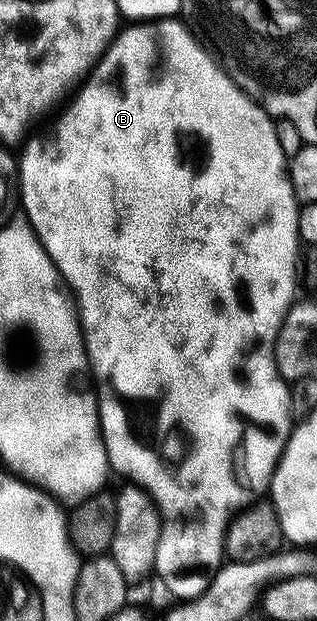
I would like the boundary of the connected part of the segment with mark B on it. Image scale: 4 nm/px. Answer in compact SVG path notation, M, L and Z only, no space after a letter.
M170 17L170 18L165 18L165 19L162 19L162 20L143 20L143 21L140 21L140 22L139 22L139 23L138 23L138 24L131 24L131 25L128 25L128 26L131 26L131 27L129 27L129 28L128 28L128 30L127 30L127 27L126 27L126 28L123 28L123 29L120 29L120 31L119 31L119 33L118 33L118 34L116 34L116 36L115 36L115 39L114 39L114 40L113 40L113 41L112 41L112 42L111 42L111 44L110 44L110 46L108 46L108 47L107 47L107 50L106 50L106 51L105 51L105 53L104 53L104 54L103 54L103 56L102 56L102 58L100 58L100 59L99 59L99 61L98 61L98 62L96 62L96 63L95 63L95 65L94 65L94 66L92 66L92 67L91 67L91 69L90 69L90 71L89 71L89 73L88 73L88 74L87 74L87 75L86 75L86 78L85 78L85 81L87 81L87 83L85 83L85 84L84 84L84 86L83 86L83 87L81 87L81 88L80 88L80 90L79 90L79 95L77 95L77 96L76 96L76 98L75 98L75 99L73 99L73 100L72 100L72 102L71 102L71 103L69 103L69 104L68 104L68 106L67 106L67 107L65 107L65 108L64 108L64 110L63 110L63 115L61 115L61 116L60 116L60 118L59 118L59 119L57 119L57 120L56 120L56 122L55 122L55 127L53 127L53 128L52 128L52 130L51 130L51 131L49 131L49 132L48 132L48 134L39 134L39 135L37 135L37 136L36 136L36 138L31 138L31 139L29 139L29 138L30 138L30 137L28 137L28 138L27 138L27 139L26 139L26 141L24 141L24 142L23 142L23 143L22 143L22 146L23 146L23 145L24 145L24 146L23 146L23 155L22 155L22 154L21 154L21 153L20 153L20 154L19 154L19 155L18 155L18 158L17 158L17 194L18 194L18 197L19 197L19 198L20 198L20 199L21 199L21 210L22 210L22 213L23 213L23 210L24 210L24 212L25 212L25 213L27 213L27 215L25 215L25 221L26 221L26 223L27 223L27 225L29 225L29 226L31 226L31 227L32 227L32 228L33 228L33 232L34 232L34 233L35 233L35 235L36 235L36 236L38 236L38 237L39 237L39 242L40 242L40 244L42 244L42 246L43 246L43 247L44 247L44 248L45 248L45 252L46 252L46 253L47 253L47 255L49 255L49 257L50 257L50 258L51 258L51 259L52 259L52 260L53 260L53 264L54 264L54 265L55 265L55 267L56 267L56 268L57 268L57 269L58 269L58 270L59 270L59 274L60 274L60 276L62 276L62 277L63 277L63 280L64 280L64 283L65 283L65 285L66 285L66 287L67 287L67 289L68 289L68 290L70 290L70 291L71 291L71 293L72 293L72 295L73 295L73 297L74 297L74 300L75 300L75 305L76 305L76 307L77 307L77 309L78 309L78 312L79 312L79 325L80 325L80 326L82 326L82 328L83 328L83 341L84 341L84 342L86 342L86 343L87 343L87 360L88 360L88 362L90 362L90 363L91 363L91 373L92 373L92 375L93 375L93 378L94 378L94 381L95 381L95 382L96 382L96 383L97 383L97 397L98 397L98 399L99 399L99 429L100 429L100 430L102 430L102 431L103 431L103 443L104 443L104 444L105 444L105 448L106 448L106 449L107 449L107 464L108 464L108 467L110 467L110 469L111 469L111 470L112 470L112 471L114 471L114 473L115 473L115 470L116 470L116 472L117 472L117 473L119 473L119 474L120 474L120 476L121 476L121 477L123 477L123 478L127 478L127 479L123 479L123 480L126 480L126 481L127 481L127 482L128 482L128 483L131 483L131 484L134 484L134 485L137 485L137 486L142 486L142 487L143 487L143 489L144 489L144 490L146 490L146 491L147 491L147 494L148 494L148 495L150 495L150 497L151 497L151 498L152 498L152 499L154 499L154 501L155 501L155 503L156 503L156 505L157 505L157 506L159 506L159 508L160 508L160 513L161 513L161 517L162 517L162 519L163 519L163 521L164 521L164 524L163 524L163 531L162 531L162 532L161 532L161 536L160 536L160 537L159 537L159 543L158 543L158 544L157 544L157 556L156 556L156 557L155 557L155 568L154 568L154 573L155 573L155 574L156 574L156 575L158 575L158 574L159 574L159 578L160 578L160 580L161 580L161 581L163 581L163 582L164 582L164 584L165 584L165 585L167 585L167 590L168 590L168 592L169 592L169 593L171 593L171 594L176 594L176 596L177 596L177 597L176 597L176 599L179 599L179 600L190 600L190 599L192 599L192 598L196 598L196 597L197 597L197 596L201 596L201 592L205 592L205 588L209 588L209 584L210 584L210 583L211 583L211 578L212 578L212 577L213 577L213 575L215 575L215 572L216 572L216 567L218 567L218 566L219 566L219 565L220 565L220 563L222 563L222 562L223 562L223 561L224 561L224 558L225 558L225 555L224 555L224 553L223 553L223 538L224 538L224 537L225 537L225 536L226 536L226 535L227 535L227 524L228 524L228 522L230 522L230 521L231 521L231 519L232 519L232 517L233 517L233 512L235 512L235 511L238 511L238 510L239 510L239 509L240 509L240 508L242 508L242 507L244 507L244 506L249 506L249 505L251 505L251 503L252 503L252 502L254 502L254 501L256 501L256 500L259 500L259 499L262 499L262 498L263 498L263 497L264 497L264 495L266 495L266 494L267 494L267 493L268 493L268 490L269 490L269 487L270 487L270 484L271 484L271 477L273 477L273 476L274 476L274 475L275 475L275 466L276 466L276 465L277 465L277 464L278 464L278 463L279 463L279 457L281 457L281 456L282 456L282 454L283 454L283 450L284 450L284 449L285 449L285 447L286 447L286 446L287 446L287 438L288 438L288 436L289 436L289 435L291 435L291 432L292 432L292 429L293 429L293 419L292 419L292 416L291 416L291 392L290 392L290 389L289 389L289 386L288 386L288 383L286 383L286 382L284 382L284 380L283 380L283 377L281 377L281 376L280 376L280 374L279 374L279 373L278 373L278 372L277 372L277 370L276 370L276 368L275 368L275 357L274 357L274 355L275 355L275 338L276 338L276 337L277 337L277 336L278 336L278 334L279 334L279 329L280 329L280 328L281 328L281 324L282 324L282 323L283 323L283 321L284 321L284 320L285 320L285 316L286 316L286 315L287 315L287 312L288 312L288 310L290 310L290 309L291 309L291 307L292 307L292 305L293 305L293 303L294 303L294 302L295 302L295 301L296 301L296 298L297 298L297 295L295 295L295 278L296 278L296 282L297 282L297 275L298 275L298 274L299 274L299 273L300 273L300 270L301 270L301 243L300 243L300 241L299 241L299 233L298 233L298 232L297 232L297 216L298 216L298 215L299 215L299 207L300 207L300 205L301 205L301 204L300 204L300 203L299 203L299 201L297 201L297 199L295 199L295 193L294 193L294 192L293 192L293 188L292 188L292 187L291 187L291 181L290 181L290 180L289 180L289 176L288 176L288 175L287 175L287 163L288 163L288 161L289 161L289 159L287 159L287 158L286 158L286 156L285 156L285 155L284 155L284 154L283 154L283 153L282 153L282 152L281 152L281 144L277 144L277 132L276 132L276 131L275 131L275 123L274 123L274 121L273 121L273 119L272 119L272 117L271 117L271 115L269 115L269 114L266 114L266 112L265 112L265 111L264 111L264 110L263 110L263 109L261 109L261 107L259 107L259 105L258 105L258 104L257 104L257 103L255 103L255 102L254 102L254 101L253 101L253 100L252 100L252 99L251 99L251 98L250 98L250 97L249 97L249 95L248 95L248 94L246 94L246 92L244 92L244 91L243 91L243 89L241 89L241 87L239 87L239 86L238 86L238 84L236 84L236 83L235 83L235 81L234 81L234 80L233 80L233 79L232 79L232 78L231 78L231 77L230 77L230 76L229 76L229 75L227 75L227 74L226 74L226 73L225 73L225 71L224 71L224 70L223 70L223 68L222 68L222 66L220 66L220 65L219 65L219 63L218 63L218 62L216 62L216 61L215 61L215 59L214 59L214 57L212 57L212 55L210 55L210 54L208 54L208 53L207 53L207 51L206 51L206 50L204 50L204 49L203 49L203 47L202 47L202 46L200 46L200 45L199 45L199 42L198 42L198 40L196 40L196 39L195 39L195 36L194 36L194 34L192 34L192 33L191 33L191 31L190 31L190 30L188 30L188 29L187 29L187 27L186 27L186 25L184 25L184 23L183 23L183 22L182 22L182 21L179 21L179 20L176 20L176 19L175 19L175 18L174 18L174 17Z

